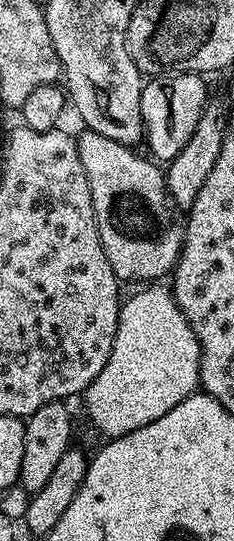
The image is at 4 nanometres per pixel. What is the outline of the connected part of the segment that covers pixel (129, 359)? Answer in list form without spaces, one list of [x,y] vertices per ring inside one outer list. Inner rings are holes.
[[[147,284],[119,308],[119,327],[113,340],[113,352],[105,360],[105,368],[97,380],[89,384],[81,401],[87,405],[87,418],[104,434],[104,439],[120,438],[153,420],[161,420],[169,408],[177,408],[181,400],[200,389],[199,385],[199,341],[193,328],[185,320],[181,308],[175,303],[175,295],[163,284]]]

